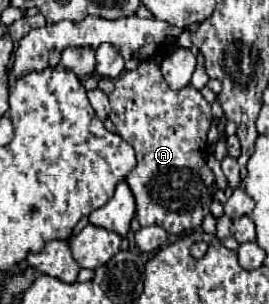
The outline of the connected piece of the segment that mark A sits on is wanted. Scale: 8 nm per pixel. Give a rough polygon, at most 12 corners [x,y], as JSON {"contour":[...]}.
{"contour":[[142,61],[116,79],[110,121],[136,151],[142,227],[202,225],[210,103]]}

